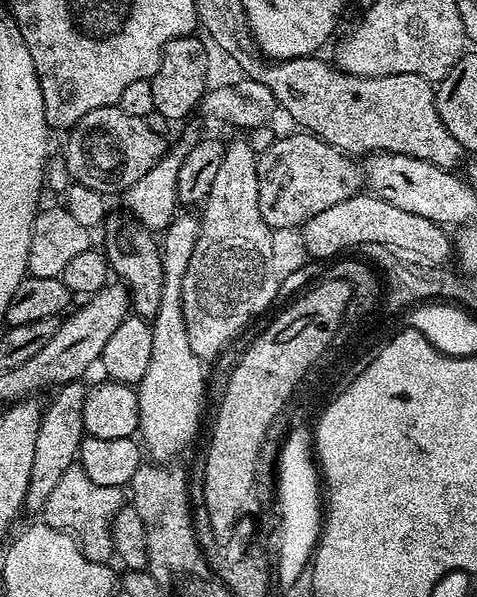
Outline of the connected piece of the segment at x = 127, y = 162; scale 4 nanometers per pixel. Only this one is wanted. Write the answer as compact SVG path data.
M119 104L86 112L86 116L67 131L66 137L68 143L62 146L62 151L71 181L77 186L94 188L105 196L119 190L126 192L138 184L138 180L162 160L166 149L165 135L154 132L142 118L122 112Z

